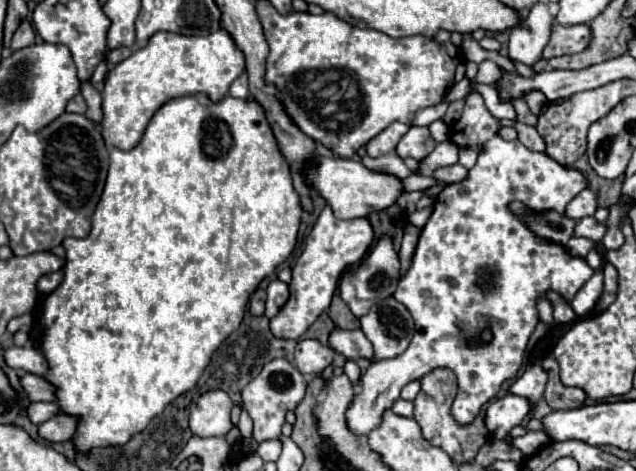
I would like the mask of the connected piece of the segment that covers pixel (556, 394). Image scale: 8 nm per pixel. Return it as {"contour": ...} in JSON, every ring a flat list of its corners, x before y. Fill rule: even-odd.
{"contour":[[548,356,542,362,542,368,548,372,548,386,544,392,544,400,548,402,550,408,554,410,564,410,564,408,580,408,586,400,586,394,580,388,568,388,560,382,558,374,558,364,552,356]]}

